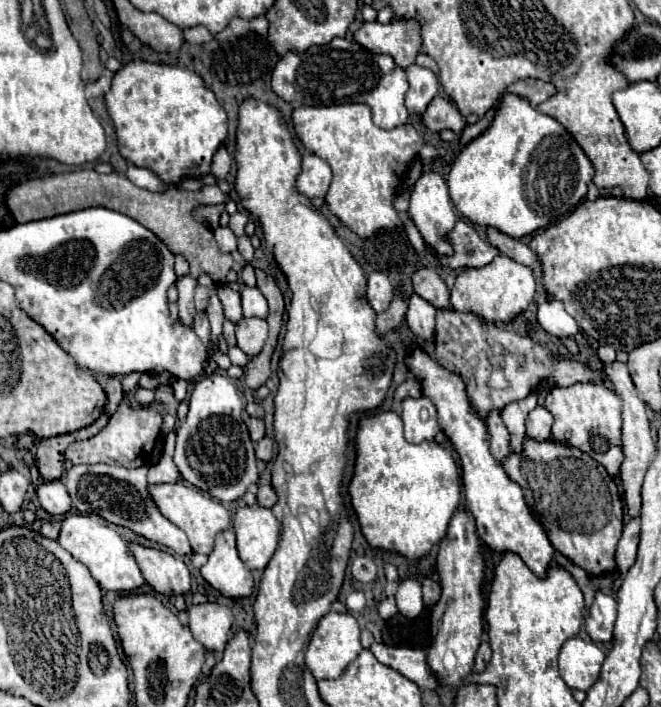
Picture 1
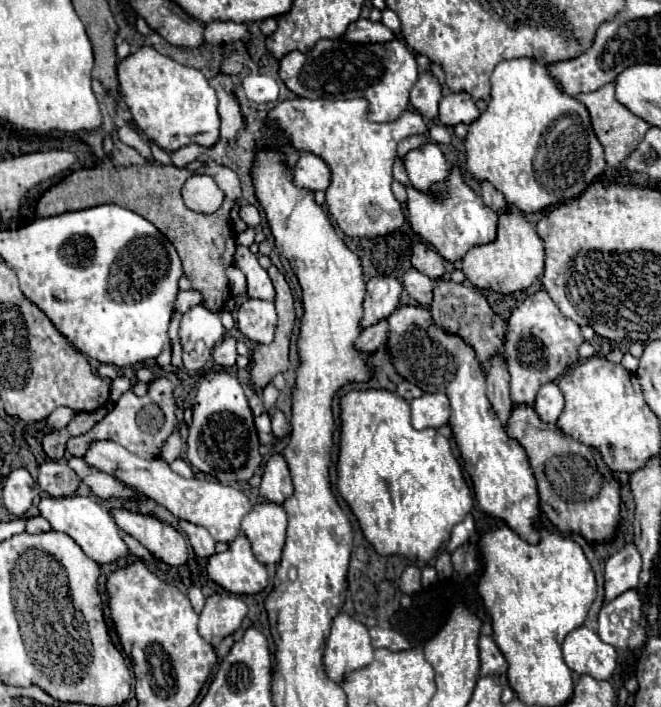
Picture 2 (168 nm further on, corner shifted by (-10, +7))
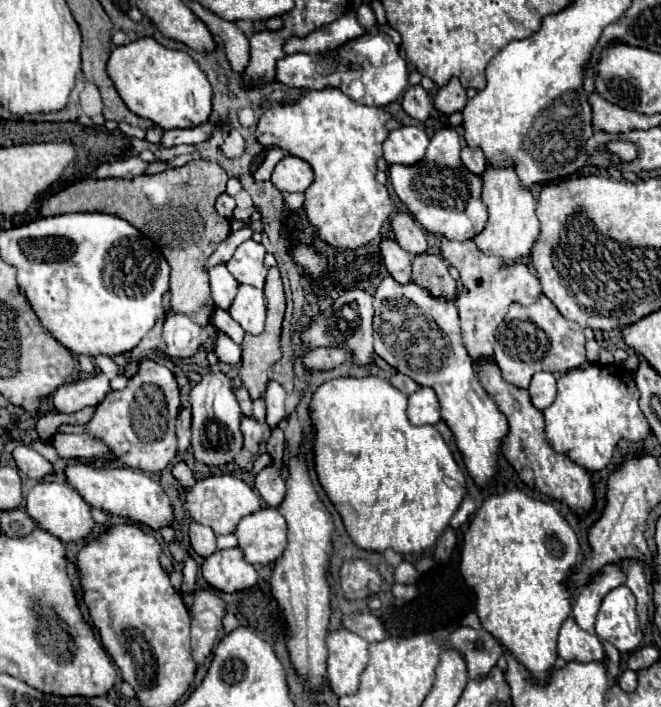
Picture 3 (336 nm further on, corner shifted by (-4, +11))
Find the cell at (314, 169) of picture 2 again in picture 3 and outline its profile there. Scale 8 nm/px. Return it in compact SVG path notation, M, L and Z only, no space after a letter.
M286 156L276 164L270 180L274 188L278 188L280 192L286 192L286 194L304 192L312 184L314 172L304 160L296 156Z

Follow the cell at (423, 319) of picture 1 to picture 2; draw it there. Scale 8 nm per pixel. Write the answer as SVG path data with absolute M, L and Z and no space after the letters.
M410 268L404 274L404 288L420 306L402 306L388 316L388 348L396 370L418 388L444 386L452 404L448 424L464 458L464 468L472 478L480 510L504 524L510 524L522 540L538 544L538 528L542 528L542 522L536 480L528 466L524 448L516 440L508 438L486 398L486 380L480 372L480 362L476 360L474 350L462 338L440 330L432 322L430 310L422 308L430 306L434 296L434 282L428 276Z

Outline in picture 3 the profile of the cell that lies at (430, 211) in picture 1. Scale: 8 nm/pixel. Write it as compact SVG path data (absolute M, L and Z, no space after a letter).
M400 126L388 132L384 142L384 160L392 164L406 164L412 166L424 158L428 148L428 136L418 126Z

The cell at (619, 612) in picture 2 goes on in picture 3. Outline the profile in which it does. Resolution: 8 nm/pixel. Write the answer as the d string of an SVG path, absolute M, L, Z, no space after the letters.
M626 584L604 596L596 620L596 634L614 644L622 654L640 648L642 632L638 626L636 598Z

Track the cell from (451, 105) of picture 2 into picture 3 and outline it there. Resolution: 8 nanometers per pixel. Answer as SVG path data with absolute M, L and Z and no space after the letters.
M452 78L446 86L442 86L438 90L438 94L434 96L434 106L438 112L450 116L452 112L458 112L466 106L468 102L468 96L466 96L466 90L460 86L460 80Z

